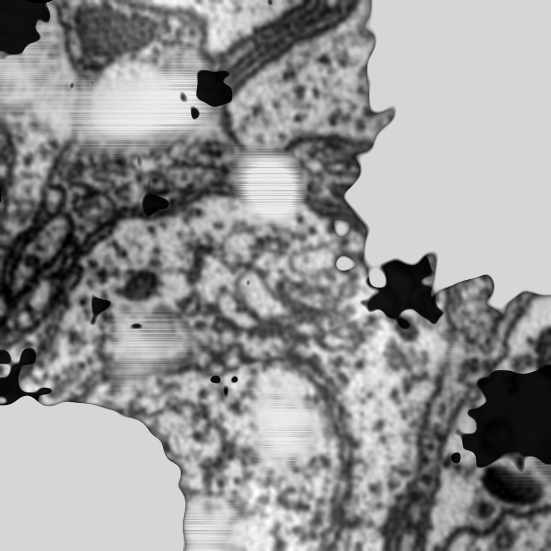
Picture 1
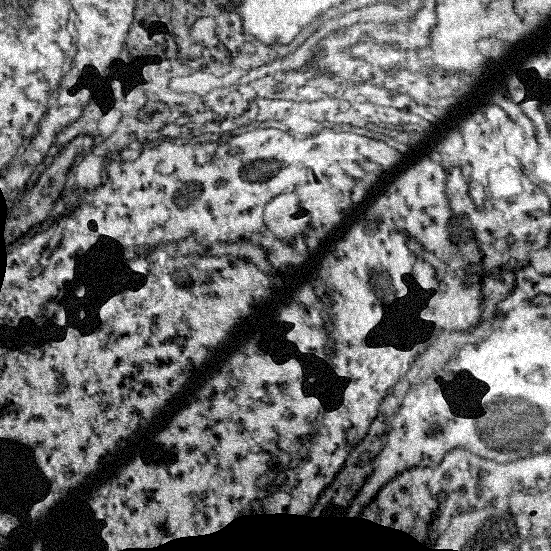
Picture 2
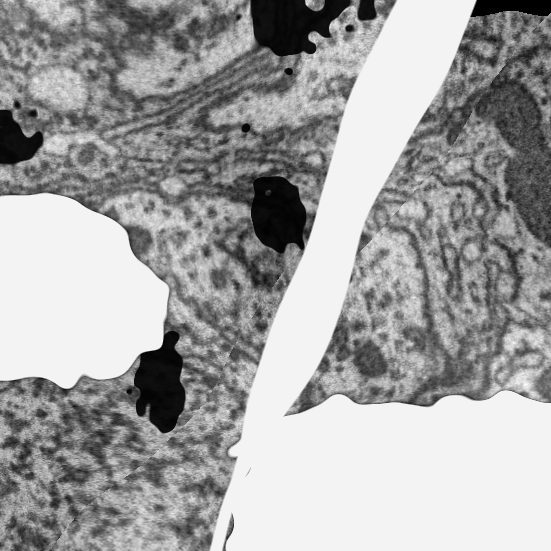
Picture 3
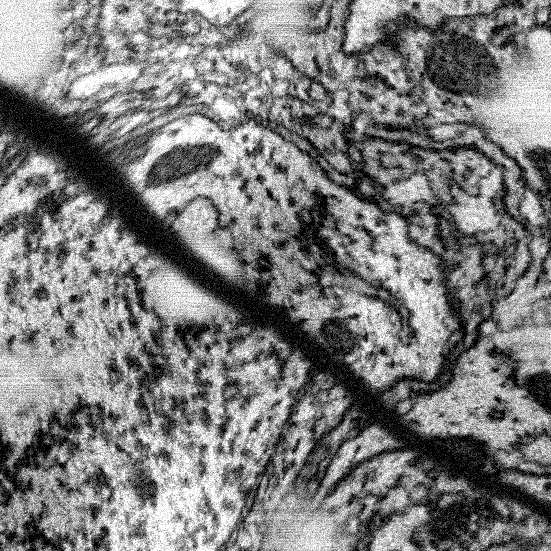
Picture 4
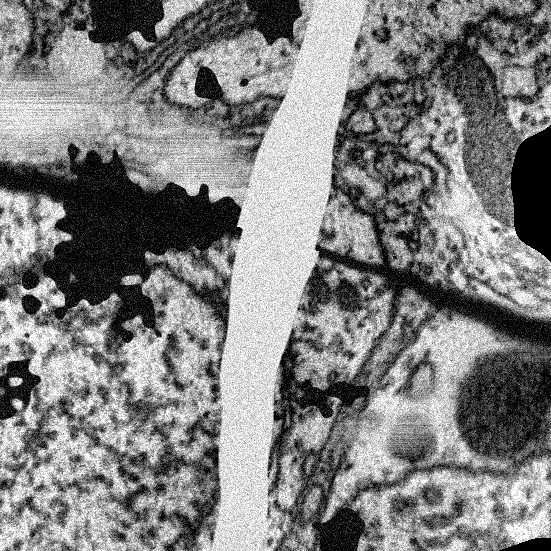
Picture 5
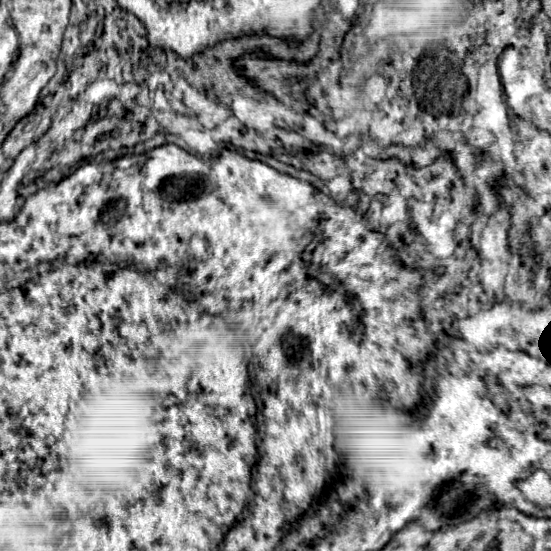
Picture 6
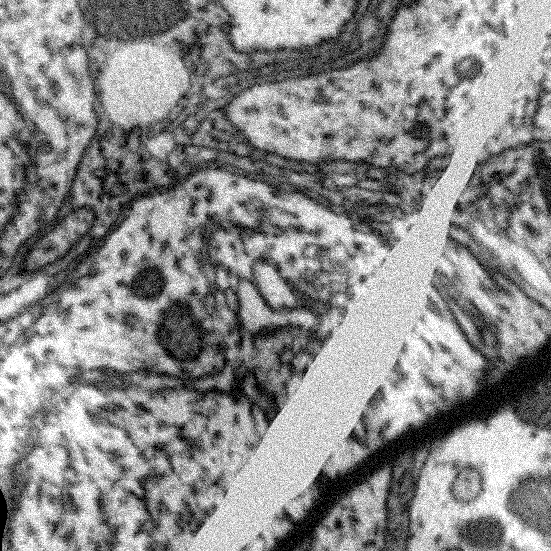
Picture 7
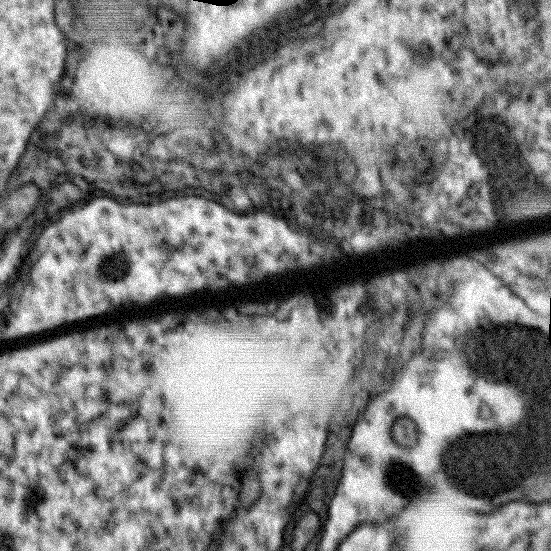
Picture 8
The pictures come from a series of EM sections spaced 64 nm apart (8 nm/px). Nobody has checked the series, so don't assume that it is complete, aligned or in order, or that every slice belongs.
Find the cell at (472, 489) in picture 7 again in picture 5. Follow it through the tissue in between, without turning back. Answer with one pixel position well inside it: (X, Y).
(421, 384)

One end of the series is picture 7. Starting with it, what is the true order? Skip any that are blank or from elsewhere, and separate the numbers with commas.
7, 1, 8, 5, 3, 2, 4, 6

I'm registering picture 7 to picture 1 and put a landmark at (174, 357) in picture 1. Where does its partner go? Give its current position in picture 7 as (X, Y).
(201, 364)

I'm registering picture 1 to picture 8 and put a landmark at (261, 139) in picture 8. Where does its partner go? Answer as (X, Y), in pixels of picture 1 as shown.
(277, 131)

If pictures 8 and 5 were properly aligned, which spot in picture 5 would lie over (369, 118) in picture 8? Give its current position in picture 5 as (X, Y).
(365, 69)

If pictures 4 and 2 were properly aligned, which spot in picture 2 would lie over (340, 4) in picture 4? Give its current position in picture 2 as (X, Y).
(436, 13)

